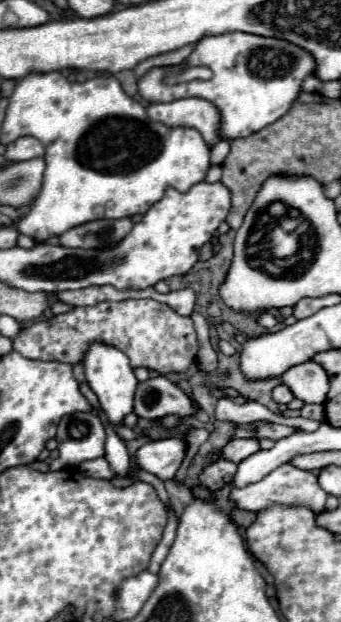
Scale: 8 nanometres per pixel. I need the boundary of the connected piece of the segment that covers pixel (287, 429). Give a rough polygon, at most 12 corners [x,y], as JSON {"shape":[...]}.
{"shape":[[261,422],[255,438],[281,440],[295,430],[291,426]]}

